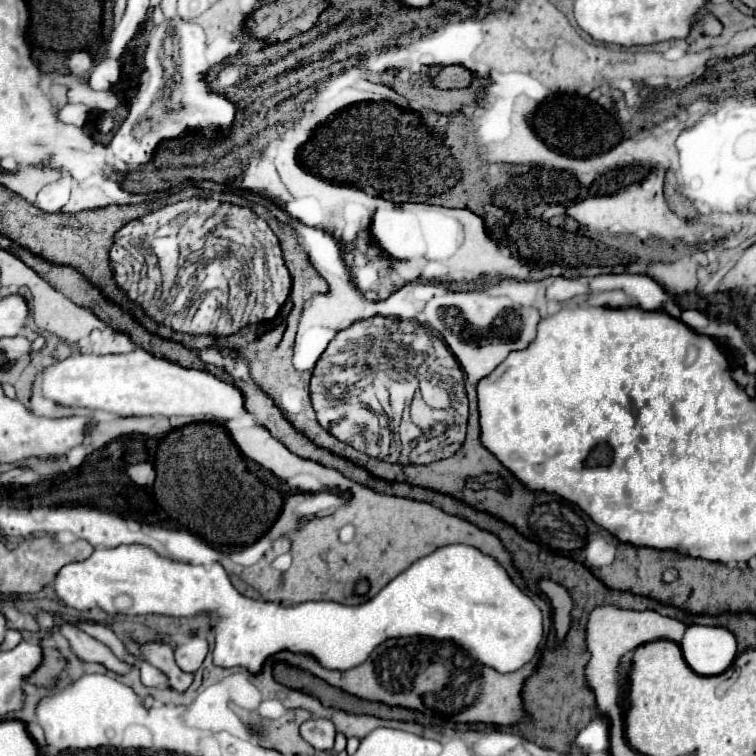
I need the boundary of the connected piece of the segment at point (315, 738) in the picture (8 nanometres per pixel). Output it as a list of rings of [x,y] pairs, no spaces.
[[[317,718],[317,720],[307,720],[299,728],[303,740],[307,740],[313,748],[317,750],[333,750],[333,740],[335,740],[335,726],[331,720]]]

